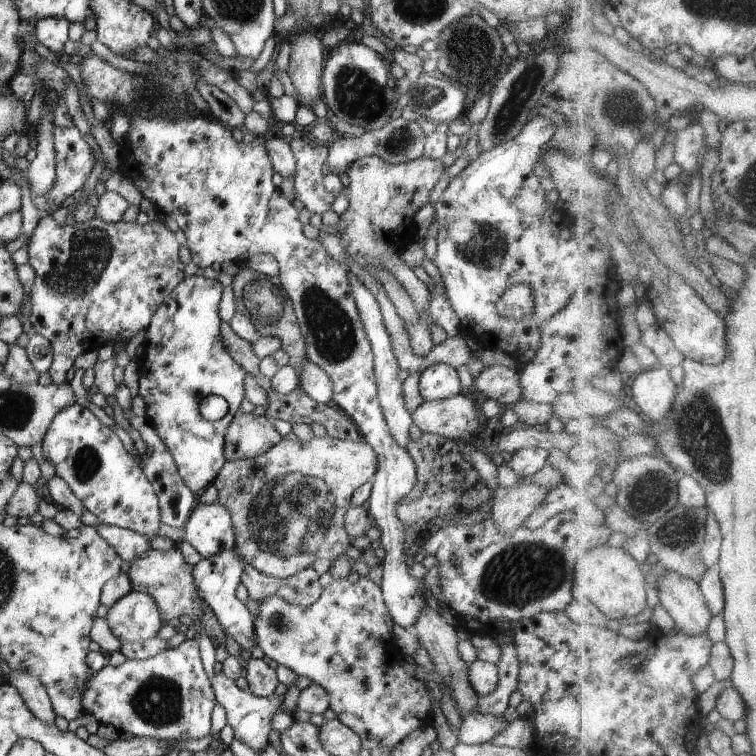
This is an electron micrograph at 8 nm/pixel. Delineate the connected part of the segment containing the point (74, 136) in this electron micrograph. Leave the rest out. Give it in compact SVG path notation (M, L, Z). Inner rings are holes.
M79 127L54 128L56 180L45 198L55 204L61 205L65 198L83 188L96 164L96 154L83 134L83 129Z

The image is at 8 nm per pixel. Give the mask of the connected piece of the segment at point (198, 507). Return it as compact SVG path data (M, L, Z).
M218 502L196 504L183 529L184 541L190 542L202 559L235 549L236 534L230 511Z

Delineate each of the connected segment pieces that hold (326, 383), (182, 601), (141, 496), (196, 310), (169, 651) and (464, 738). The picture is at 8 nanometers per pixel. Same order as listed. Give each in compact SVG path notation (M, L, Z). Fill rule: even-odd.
M310 360L304 362L299 377L299 387L317 403L331 404L334 398L334 384L328 374Z
M173 546L168 551L150 549L140 558L134 558L130 564L130 569L126 574L130 578L132 591L146 593L154 598L165 624L176 623L177 619L183 615L194 618L193 622L198 622L197 630L202 629L202 634L206 634L206 638L213 640L216 648L216 662L223 663L229 655L226 650L226 637L223 629L220 628L214 613L208 608L206 602L198 596L193 578L194 568L186 563L179 546Z
M76 401L72 406L60 410L52 419L42 440L42 446L44 459L52 463L57 476L66 482L72 494L82 502L85 510L92 512L101 523L128 529L149 539L158 534L163 522L159 500L152 484L144 476L137 459L126 450L115 430L102 424L90 409Z
M192 275L190 277L185 277L182 279L182 282L170 292L170 296L166 298L164 302L160 306L158 306L158 310L152 316L152 320L150 320L150 324L148 324L146 328L145 340L141 344L144 346L144 356L141 356L137 360L138 364L138 374L139 374L139 395L142 397L142 400L146 402L146 418L150 421L150 424L154 426L154 430L156 434L160 437L160 440L166 445L168 448L168 452L172 454L174 462L176 463L176 468L178 469L178 474L181 476L181 479L186 483L186 488L190 488L194 494L200 492L200 490L204 490L213 484L213 480L216 478L218 472L224 463L227 461L224 458L224 434L226 432L226 428L230 422L232 422L232 418L238 412L240 408L240 404L242 404L242 400L244 400L244 380L247 376L246 370L240 366L231 356L228 354L227 348L224 346L222 342L222 336L220 332L220 324L222 324L220 315L219 315L219 304L221 301L221 296L223 292L223 287L220 282L216 279L206 278L204 276ZM208 395L216 395L221 396L228 403L229 409L228 414L216 421L206 420L199 413L199 401L203 398L206 398Z
M197 638L185 640L174 648L167 648L147 659L126 659L118 667L108 663L98 672L94 671L82 693L82 706L87 714L94 714L99 724L112 724L119 733L130 732L135 737L158 738L158 740L198 740L210 734L210 714L217 700L211 681L202 665Z
M468 714L462 716L462 724L458 730L458 740L465 745L482 745L488 743L508 726L504 716L494 714Z

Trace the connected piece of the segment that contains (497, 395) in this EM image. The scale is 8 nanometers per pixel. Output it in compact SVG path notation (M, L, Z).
M487 366L482 369L479 376L474 379L473 389L482 392L486 398L500 402L502 408L510 408L522 400L522 386L520 386L519 371L502 366Z

